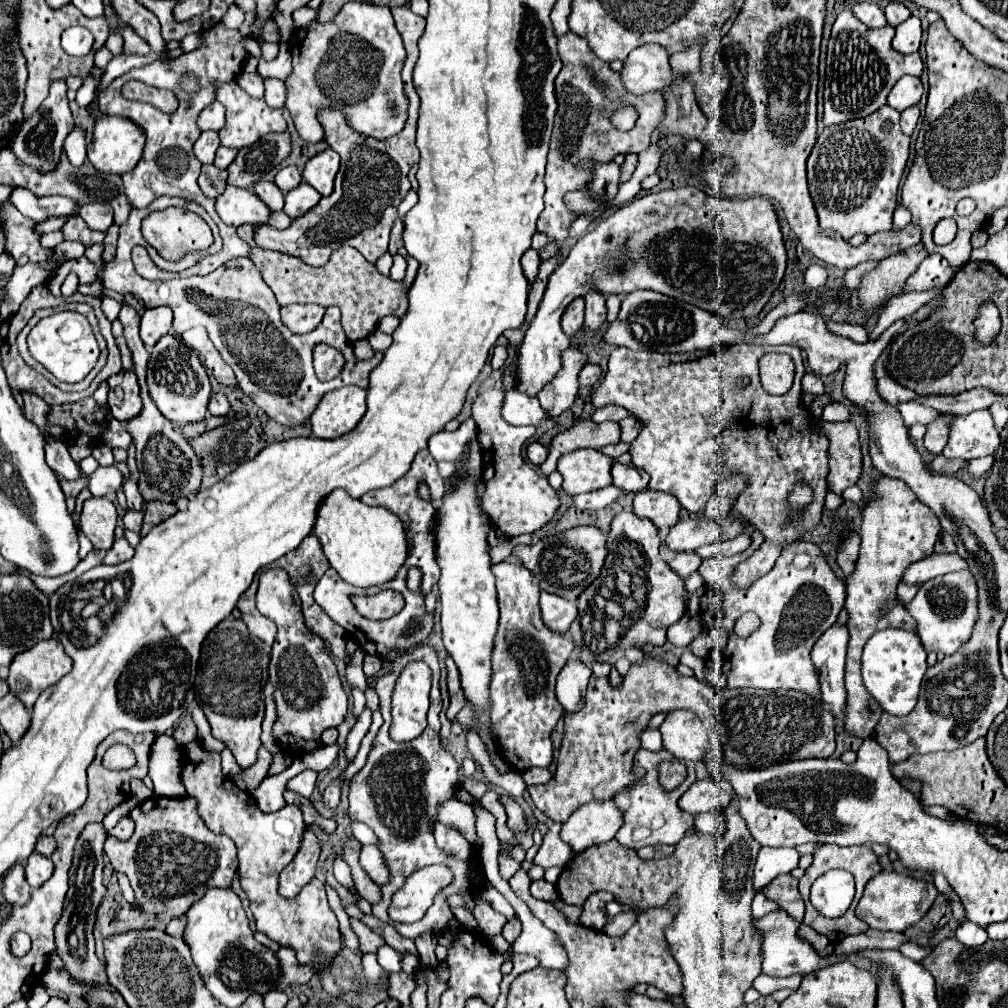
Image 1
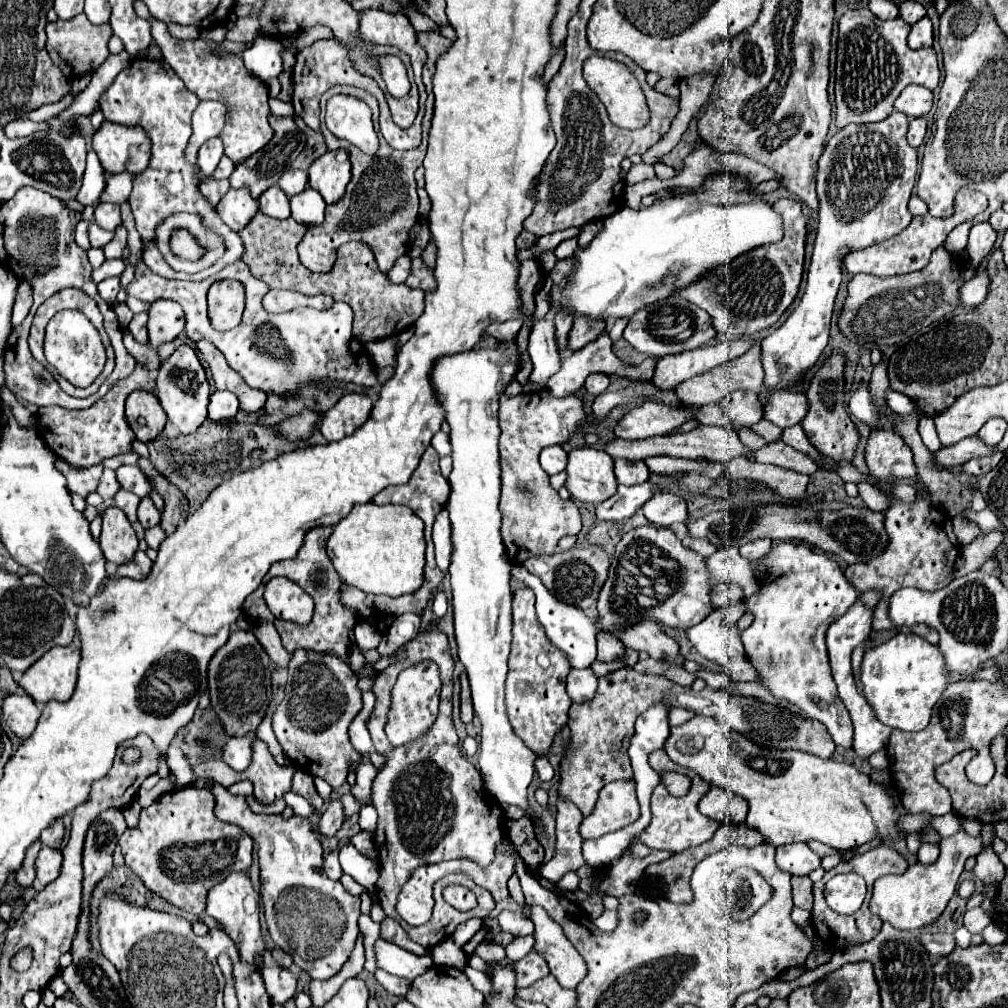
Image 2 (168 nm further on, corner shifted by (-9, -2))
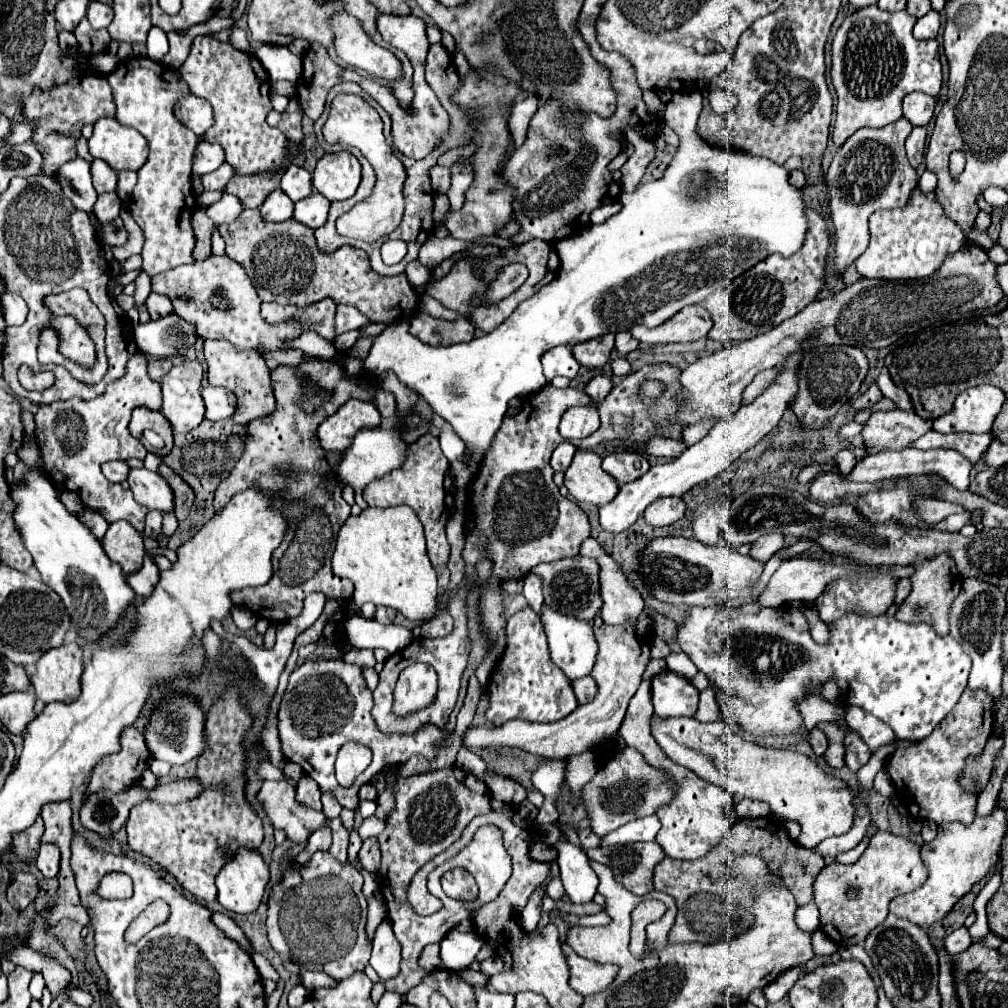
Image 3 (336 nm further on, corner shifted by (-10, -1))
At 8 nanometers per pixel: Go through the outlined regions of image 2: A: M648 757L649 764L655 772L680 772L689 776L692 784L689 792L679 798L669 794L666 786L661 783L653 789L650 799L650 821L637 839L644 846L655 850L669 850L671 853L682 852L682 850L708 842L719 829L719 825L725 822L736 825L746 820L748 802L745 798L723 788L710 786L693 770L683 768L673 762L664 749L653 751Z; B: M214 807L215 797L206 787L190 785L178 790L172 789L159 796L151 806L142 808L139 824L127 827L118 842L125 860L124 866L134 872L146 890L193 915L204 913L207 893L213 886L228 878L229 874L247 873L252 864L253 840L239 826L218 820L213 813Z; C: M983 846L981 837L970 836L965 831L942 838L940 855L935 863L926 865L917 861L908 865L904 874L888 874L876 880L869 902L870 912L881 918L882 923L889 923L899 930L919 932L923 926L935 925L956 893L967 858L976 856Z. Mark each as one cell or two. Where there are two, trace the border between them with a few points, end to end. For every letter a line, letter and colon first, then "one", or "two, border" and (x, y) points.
A: two, border (710, 786), (698, 799), (697, 808), (704, 815), (721, 823)
B: one
C: one

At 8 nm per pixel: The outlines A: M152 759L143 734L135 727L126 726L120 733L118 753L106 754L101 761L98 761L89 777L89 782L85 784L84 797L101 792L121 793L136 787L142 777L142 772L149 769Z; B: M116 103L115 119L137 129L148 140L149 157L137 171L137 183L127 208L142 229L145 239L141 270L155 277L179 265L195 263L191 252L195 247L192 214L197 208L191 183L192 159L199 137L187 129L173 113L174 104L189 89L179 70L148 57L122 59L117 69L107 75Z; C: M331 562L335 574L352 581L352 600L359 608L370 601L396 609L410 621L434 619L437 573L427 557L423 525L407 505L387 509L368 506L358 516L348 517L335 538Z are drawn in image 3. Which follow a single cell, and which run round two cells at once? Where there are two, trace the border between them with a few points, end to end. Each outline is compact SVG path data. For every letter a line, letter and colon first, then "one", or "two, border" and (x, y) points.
A: one
B: one
C: one

